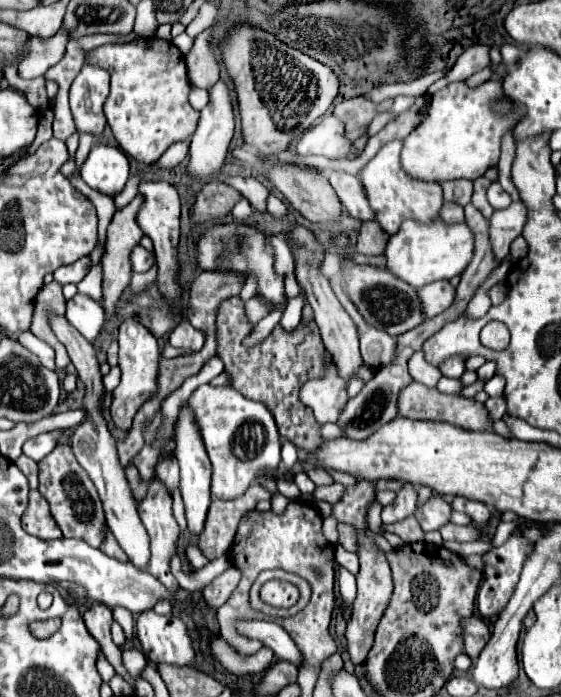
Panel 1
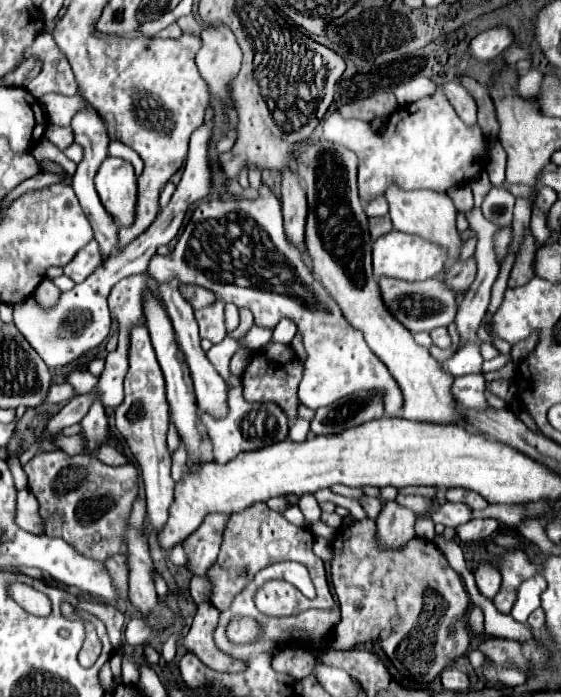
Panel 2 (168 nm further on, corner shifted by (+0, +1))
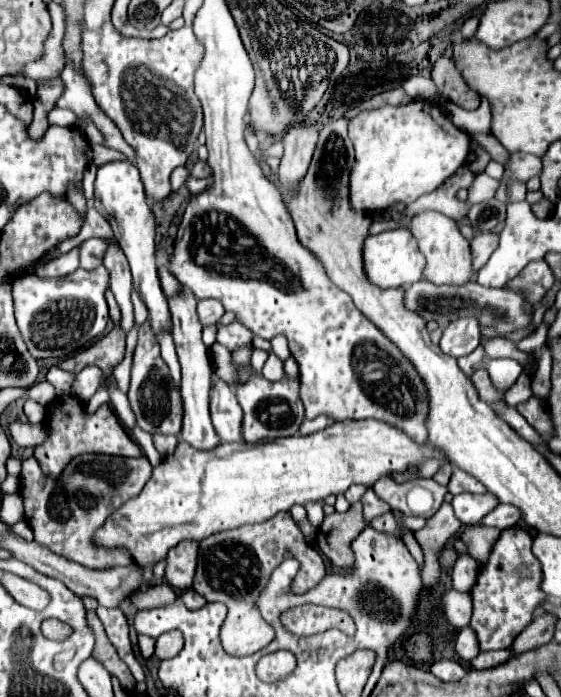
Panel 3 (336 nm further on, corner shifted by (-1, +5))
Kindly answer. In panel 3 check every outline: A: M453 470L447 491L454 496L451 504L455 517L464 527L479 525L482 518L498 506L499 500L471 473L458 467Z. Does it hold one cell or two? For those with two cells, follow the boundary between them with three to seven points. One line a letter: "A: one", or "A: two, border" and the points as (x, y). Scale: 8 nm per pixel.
A: two, border (487, 490), (480, 493), (460, 492), (454, 496)

